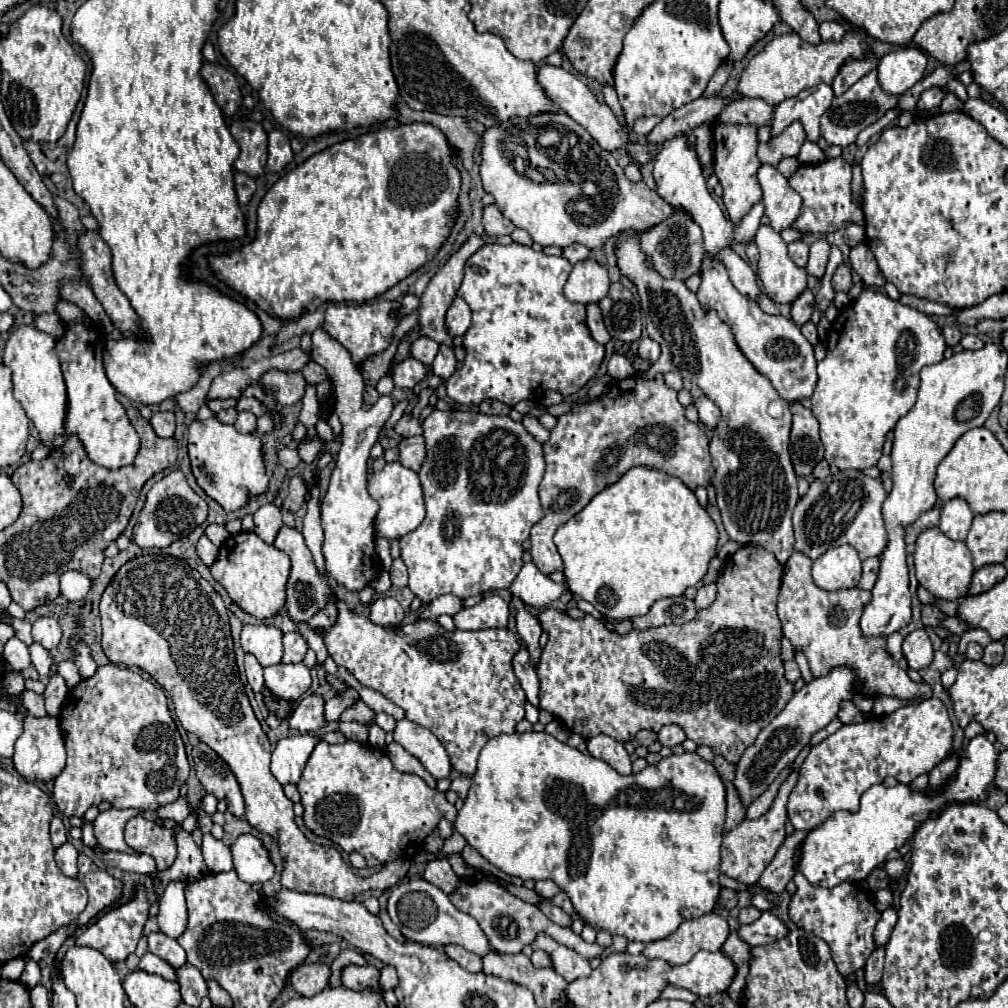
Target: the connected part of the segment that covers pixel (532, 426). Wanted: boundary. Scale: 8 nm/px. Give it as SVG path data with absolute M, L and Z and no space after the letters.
M524 416L522 424L524 424L524 428L526 428L538 442L546 442L546 440L548 440L548 434L550 434L550 432L548 432L536 418L532 418L532 416Z

